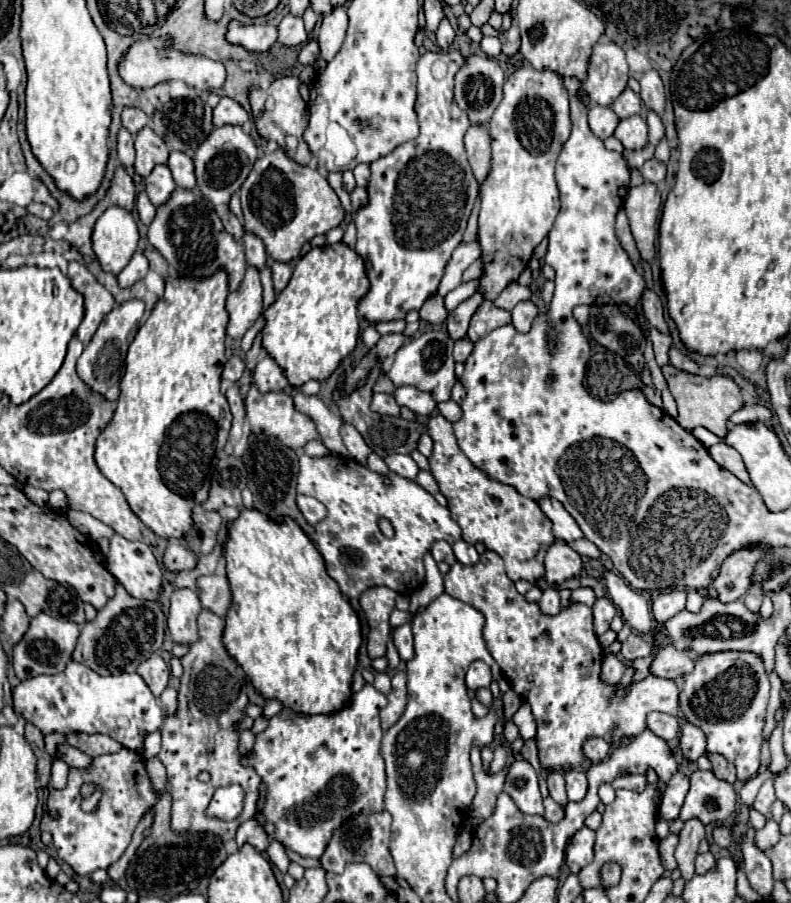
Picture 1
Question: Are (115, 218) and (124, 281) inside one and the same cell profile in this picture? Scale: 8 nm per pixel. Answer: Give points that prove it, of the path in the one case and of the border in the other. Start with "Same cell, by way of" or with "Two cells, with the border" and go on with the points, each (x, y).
Two cells, with the border (117, 276), (119, 273), (121, 273), (123, 269), (125, 269), (125, 267), (129, 264), (131, 257), (133, 257), (133, 255), (138, 250)

